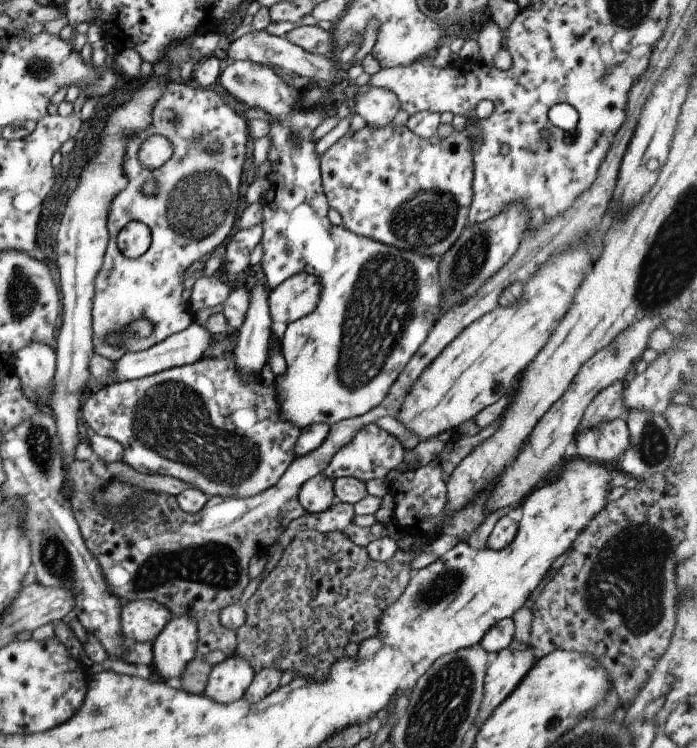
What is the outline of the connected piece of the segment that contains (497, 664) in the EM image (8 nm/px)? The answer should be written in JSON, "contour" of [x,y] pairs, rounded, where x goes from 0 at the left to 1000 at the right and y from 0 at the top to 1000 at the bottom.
{"contour":[[[740,853],[732,864],[712,874],[712,881],[702,886],[696,898],[694,933],[681,963],[686,973],[709,952],[709,947],[743,917],[768,889],[768,884],[763,866]]]}

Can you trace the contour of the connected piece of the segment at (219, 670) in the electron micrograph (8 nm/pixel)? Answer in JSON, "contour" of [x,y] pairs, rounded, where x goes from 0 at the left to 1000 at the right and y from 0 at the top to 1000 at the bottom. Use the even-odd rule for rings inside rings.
{"contour":[[[340,877],[321,881],[304,892],[291,929],[319,941],[339,939],[352,930],[364,902],[356,882]]]}

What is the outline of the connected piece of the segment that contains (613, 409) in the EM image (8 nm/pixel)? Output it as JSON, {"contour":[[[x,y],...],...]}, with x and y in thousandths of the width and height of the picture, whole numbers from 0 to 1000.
{"contour":[[[900,509],[884,511],[872,519],[867,519],[864,524],[858,524],[852,529],[852,535],[846,537],[841,545],[835,564],[829,568],[825,580],[832,580],[844,572],[852,572],[864,564],[881,561],[884,559],[897,560],[900,555],[898,543],[895,543],[895,520]]]}

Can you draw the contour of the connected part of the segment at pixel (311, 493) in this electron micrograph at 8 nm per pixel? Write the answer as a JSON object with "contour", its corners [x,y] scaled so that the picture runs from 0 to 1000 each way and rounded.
{"contour":[[[465,632],[443,639],[429,655],[430,674],[442,686],[458,686],[479,670],[478,642]]]}

